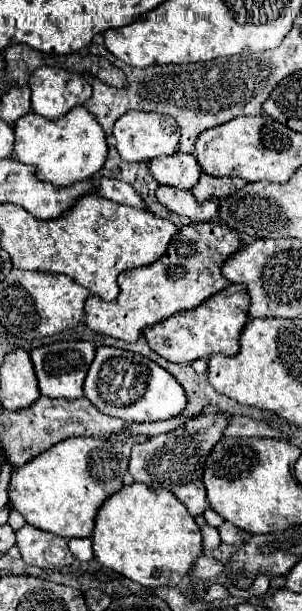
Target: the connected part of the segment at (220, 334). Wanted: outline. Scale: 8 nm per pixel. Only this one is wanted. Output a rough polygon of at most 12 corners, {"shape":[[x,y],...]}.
{"shape":[[245,285],[143,329],[173,363],[237,355]]}

